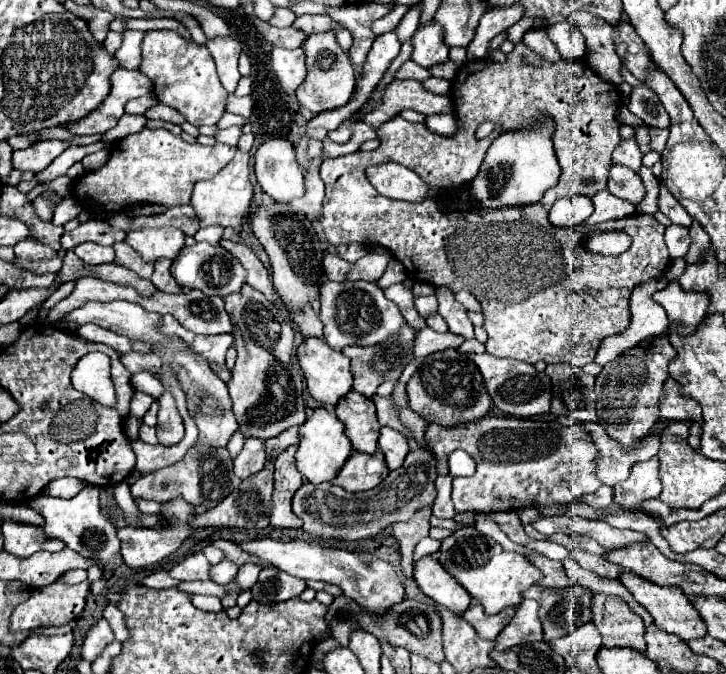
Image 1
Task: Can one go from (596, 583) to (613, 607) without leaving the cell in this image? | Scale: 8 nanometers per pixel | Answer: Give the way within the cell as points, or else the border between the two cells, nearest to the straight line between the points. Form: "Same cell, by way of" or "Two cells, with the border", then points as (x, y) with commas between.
Two cells, with the border (594, 593), (609, 593), (610, 595), (618, 596), (629, 604), (635, 614), (638, 614), (643, 619), (646, 627)

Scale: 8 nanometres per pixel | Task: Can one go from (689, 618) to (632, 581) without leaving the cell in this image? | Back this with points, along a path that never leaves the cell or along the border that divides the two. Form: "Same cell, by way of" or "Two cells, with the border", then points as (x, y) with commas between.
Same cell, by way of (663, 594)

